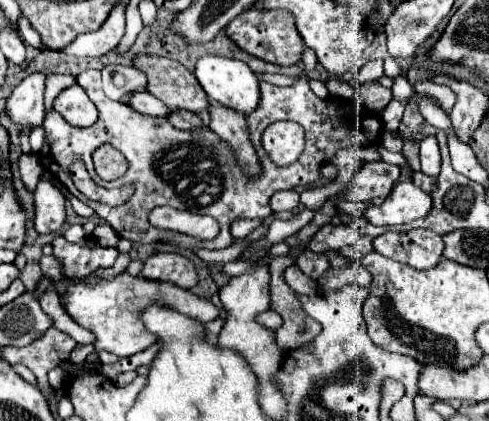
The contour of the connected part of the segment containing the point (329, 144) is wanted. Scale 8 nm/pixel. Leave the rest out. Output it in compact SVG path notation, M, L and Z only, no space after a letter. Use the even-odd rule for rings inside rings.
M85 70L79 74L79 86L89 94L93 104L99 110L99 120L91 128L73 128L67 124L62 116L54 109L48 111L43 121L45 130L45 142L43 142L43 154L47 154L45 168L57 176L63 186L81 202L85 202L89 208L95 210L99 218L103 218L111 228L121 236L131 242L141 242L141 244L151 244L151 242L163 242L187 250L195 250L195 240L179 234L159 234L157 228L149 226L147 214L155 206L171 206L177 210L189 210L189 212L199 212L199 214L209 214L219 222L219 236L215 240L203 242L201 248L209 250L219 250L229 246L229 228L235 220L241 218L271 218L273 210L269 210L269 198L279 192L279 190L291 190L301 184L313 184L317 178L321 178L319 168L323 162L329 162L339 148L354 146L365 148L371 144L379 142L379 134L382 132L381 120L379 116L369 112L367 109L358 111L360 118L355 115L348 116L337 114L337 102L335 100L321 100L313 94L309 88L309 80L303 76L299 78L293 86L289 88L279 88L267 82L261 82L261 104L255 112L249 114L247 124L249 124L249 134L253 140L253 146L257 148L257 156L263 164L263 174L249 180L235 164L233 160L233 150L227 144L221 144L217 136L209 128L197 128L197 132L181 132L173 128L167 120L157 120L151 116L141 116L135 112L131 106L125 106L121 102L109 100L101 88L101 72L99 70ZM277 120L291 120L297 122L305 130L305 148L299 156L297 162L293 162L287 168L277 166L267 152L261 146L261 134L263 130L277 122ZM345 120L348 122L348 129L345 128ZM361 130L361 132L359 132ZM111 144L115 146L129 162L127 172L113 180L113 182L103 182L95 170L93 170L93 152L103 146ZM75 160L83 160L89 176L97 186L103 188L119 188L123 184L135 184L135 194L133 198L119 206L119 208L109 208L105 204L87 200L73 184L69 176L69 166Z

